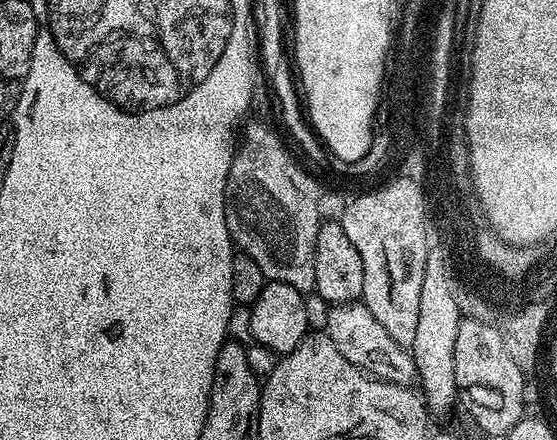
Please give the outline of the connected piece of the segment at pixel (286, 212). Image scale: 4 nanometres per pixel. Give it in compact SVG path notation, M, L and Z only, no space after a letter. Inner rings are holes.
M259 126L250 127L249 135L244 148L242 148L242 155L238 156L238 160L230 168L228 173L228 181L226 182L226 224L230 230L230 237L234 241L234 246L241 254L246 255L252 261L256 261L256 265L260 265L263 275L271 283L283 283L284 285L292 285L292 289L303 293L310 293L314 291L314 282L316 281L316 253L314 253L314 234L315 224L317 222L317 215L315 214L315 188L310 179L298 171L294 167L294 163L287 159L286 151L278 144L278 140L273 140L267 135L267 132L261 132Z

